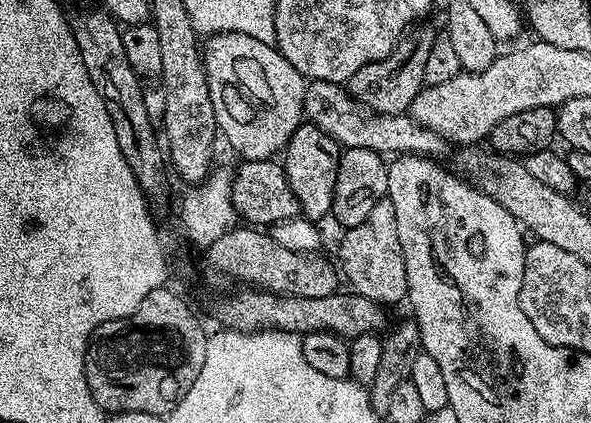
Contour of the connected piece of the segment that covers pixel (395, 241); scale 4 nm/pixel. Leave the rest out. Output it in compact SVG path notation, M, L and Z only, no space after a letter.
M388 197L375 201L371 213L359 221L359 225L348 228L344 232L345 236L341 239L341 263L339 262L339 271L350 283L352 290L356 294L363 295L368 299L376 301L382 305L397 303L408 296L407 289L407 265L403 261L403 245L399 245L399 225L395 225L395 205L391 205Z

